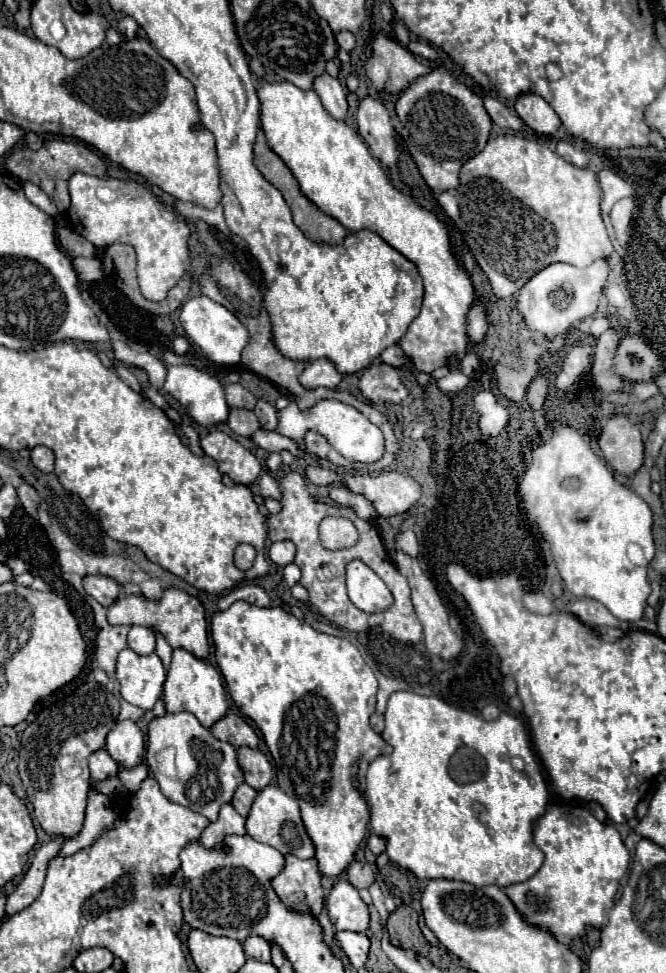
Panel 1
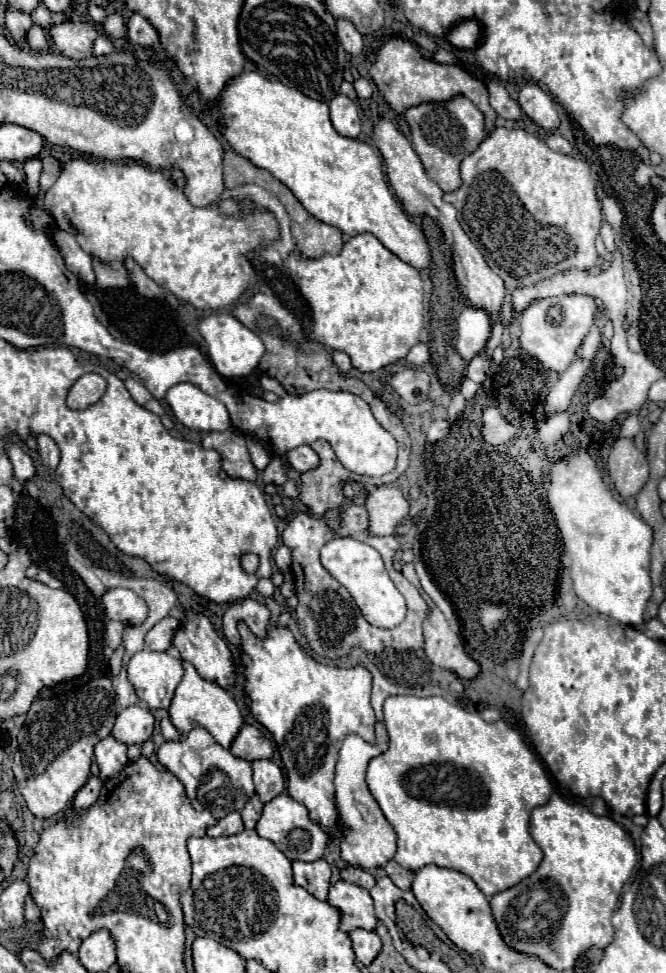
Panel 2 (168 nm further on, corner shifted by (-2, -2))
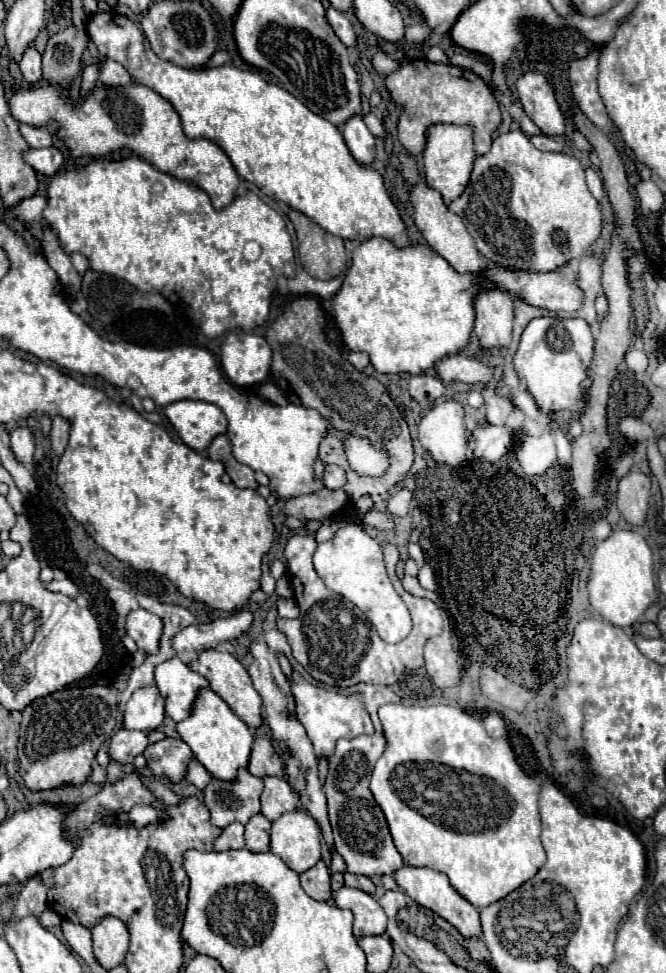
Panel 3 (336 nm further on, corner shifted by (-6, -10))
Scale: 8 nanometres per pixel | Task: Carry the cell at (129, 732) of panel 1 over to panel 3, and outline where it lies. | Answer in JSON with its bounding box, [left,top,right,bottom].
[124,684,164,730]

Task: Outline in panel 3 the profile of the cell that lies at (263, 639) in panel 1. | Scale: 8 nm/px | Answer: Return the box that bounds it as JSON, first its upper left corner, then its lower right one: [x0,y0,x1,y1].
[290,672,374,758]

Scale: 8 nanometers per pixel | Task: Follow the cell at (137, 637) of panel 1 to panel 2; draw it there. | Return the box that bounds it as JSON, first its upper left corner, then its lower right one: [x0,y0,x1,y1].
[144,618,180,652]

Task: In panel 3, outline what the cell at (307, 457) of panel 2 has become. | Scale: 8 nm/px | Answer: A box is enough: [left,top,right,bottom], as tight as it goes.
[324,464,346,490]

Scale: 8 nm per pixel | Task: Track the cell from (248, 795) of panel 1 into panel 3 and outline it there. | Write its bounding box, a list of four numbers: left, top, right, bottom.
[246,814,270,852]

